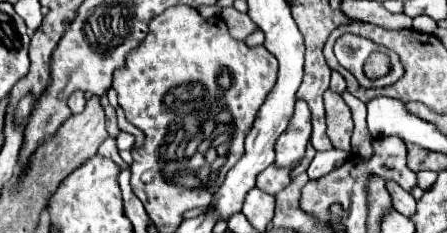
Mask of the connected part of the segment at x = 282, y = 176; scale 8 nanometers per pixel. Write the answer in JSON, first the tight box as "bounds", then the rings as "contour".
{"bounds":[257,165,289,195],"contour":[[[269,165],[265,171],[257,175],[257,187],[269,195],[277,195],[289,185],[289,169],[277,169],[275,165]]]}

